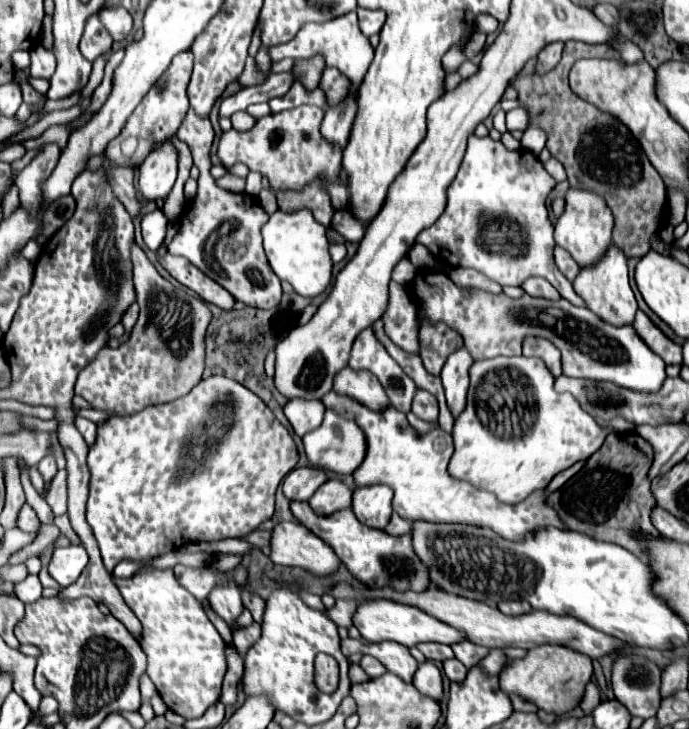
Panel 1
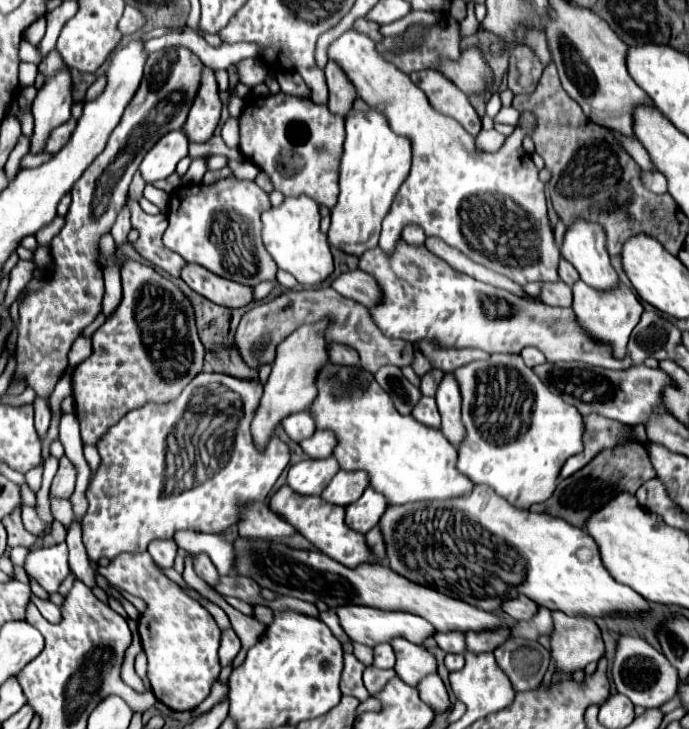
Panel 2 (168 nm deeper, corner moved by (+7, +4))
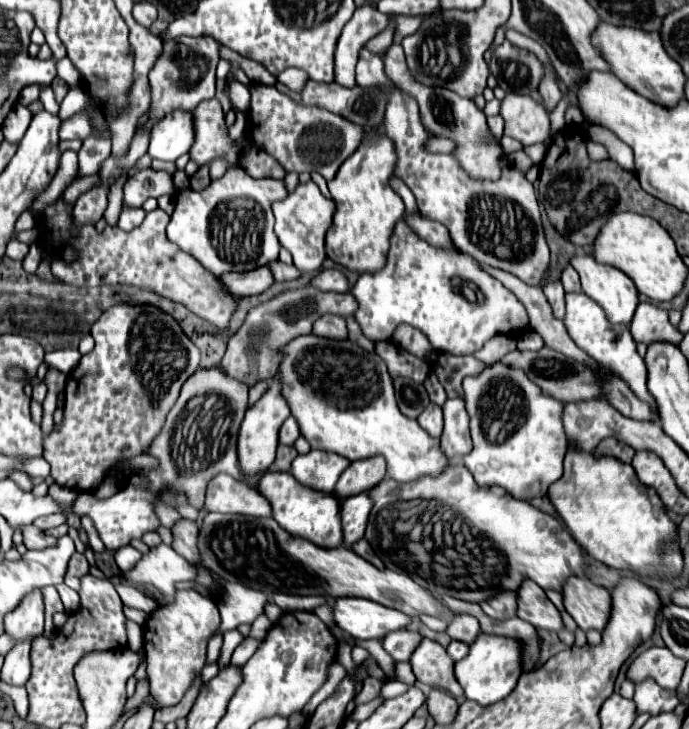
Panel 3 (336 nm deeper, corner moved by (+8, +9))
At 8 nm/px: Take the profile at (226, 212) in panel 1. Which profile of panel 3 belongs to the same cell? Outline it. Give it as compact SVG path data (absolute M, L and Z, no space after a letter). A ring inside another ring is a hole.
M230 169L224 177L212 181L202 191L180 191L176 197L176 209L168 223L168 239L182 247L182 251L194 255L208 271L216 275L224 275L230 271L252 271L256 267L268 265L270 261L278 259L278 237L274 233L274 215L272 203L282 201L288 197L286 183L280 179L254 179L244 169Z

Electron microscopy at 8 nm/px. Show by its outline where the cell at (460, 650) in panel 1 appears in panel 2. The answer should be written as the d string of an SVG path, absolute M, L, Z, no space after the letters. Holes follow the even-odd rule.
M497 630L497 632L465 632L465 644L467 644L467 652L493 652L495 648L499 648L499 644L503 644L509 636L509 630Z

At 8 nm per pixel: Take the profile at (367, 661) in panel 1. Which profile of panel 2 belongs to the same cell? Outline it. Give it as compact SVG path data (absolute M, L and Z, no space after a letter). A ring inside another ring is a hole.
M377 644L373 648L373 666L377 668L393 668L395 666L395 654L389 644Z

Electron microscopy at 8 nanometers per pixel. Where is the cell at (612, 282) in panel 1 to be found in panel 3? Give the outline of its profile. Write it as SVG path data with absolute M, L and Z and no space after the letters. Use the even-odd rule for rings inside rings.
M566 293L566 315L564 315L564 325L568 329L568 335L572 341L586 351L596 363L602 363L604 367L610 367L610 371L618 371L618 375L630 385L630 389L654 407L654 397L650 391L646 391L646 365L644 359L636 353L636 343L624 325L610 325L604 311L584 293Z

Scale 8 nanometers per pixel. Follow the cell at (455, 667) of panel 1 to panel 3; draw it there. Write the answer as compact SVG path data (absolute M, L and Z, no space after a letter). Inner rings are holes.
M450 641L450 645L446 647L448 655L454 659L454 661L460 661L468 655L468 645L466 643L458 643L458 641Z

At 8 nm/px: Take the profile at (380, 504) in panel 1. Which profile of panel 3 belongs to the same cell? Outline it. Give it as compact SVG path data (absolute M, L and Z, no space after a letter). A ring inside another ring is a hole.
M358 493L342 501L340 515L342 515L342 533L346 547L352 547L356 541L364 537L370 509L372 509L372 501L368 493Z

